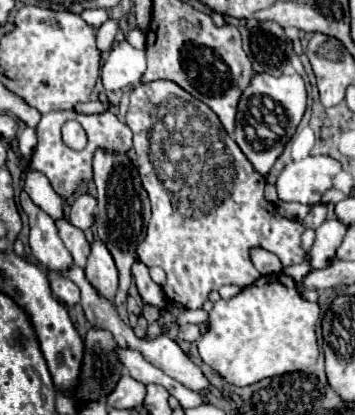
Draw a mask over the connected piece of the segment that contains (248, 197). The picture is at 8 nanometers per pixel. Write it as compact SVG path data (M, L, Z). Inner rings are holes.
M158 79L138 83L130 97L126 123L134 133L138 173L152 203L148 235L138 245L136 254L144 265L164 269L168 277L164 293L168 299L180 301L186 309L200 309L208 299L208 293L226 283L238 287L252 285L261 276L250 261L250 249L258 245L278 255L284 269L304 261L304 249L300 243L304 225L294 219L278 217L276 205L264 197L264 177L252 169L250 161L226 135L218 115L208 105L186 93L180 85L174 85L174 81ZM138 91L146 91L146 101L142 101Z

